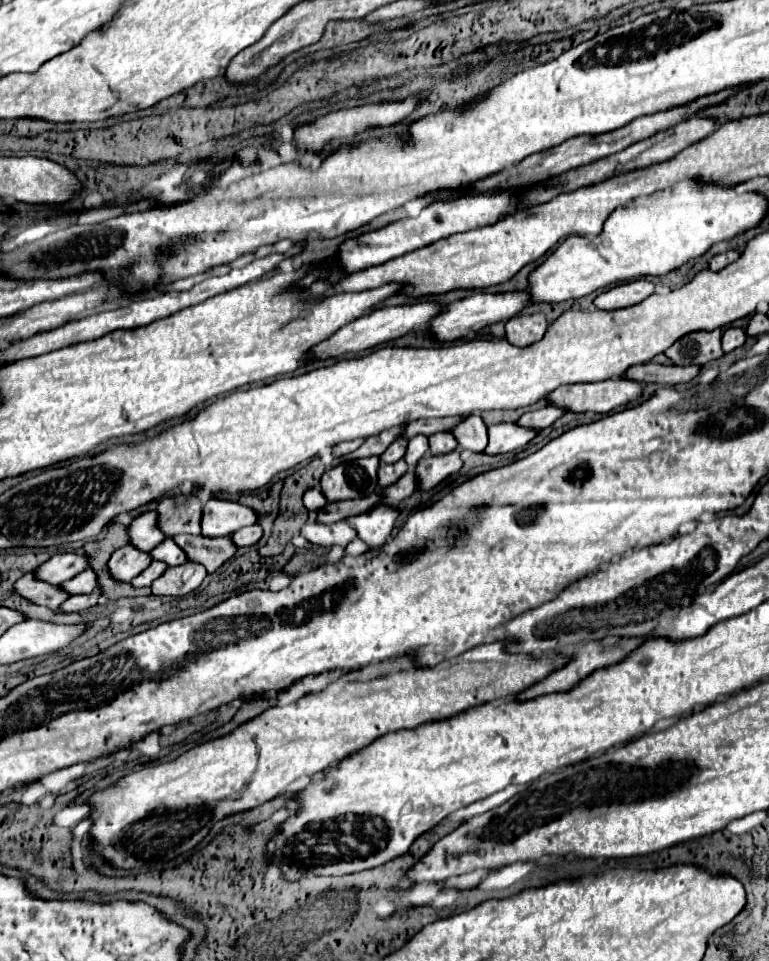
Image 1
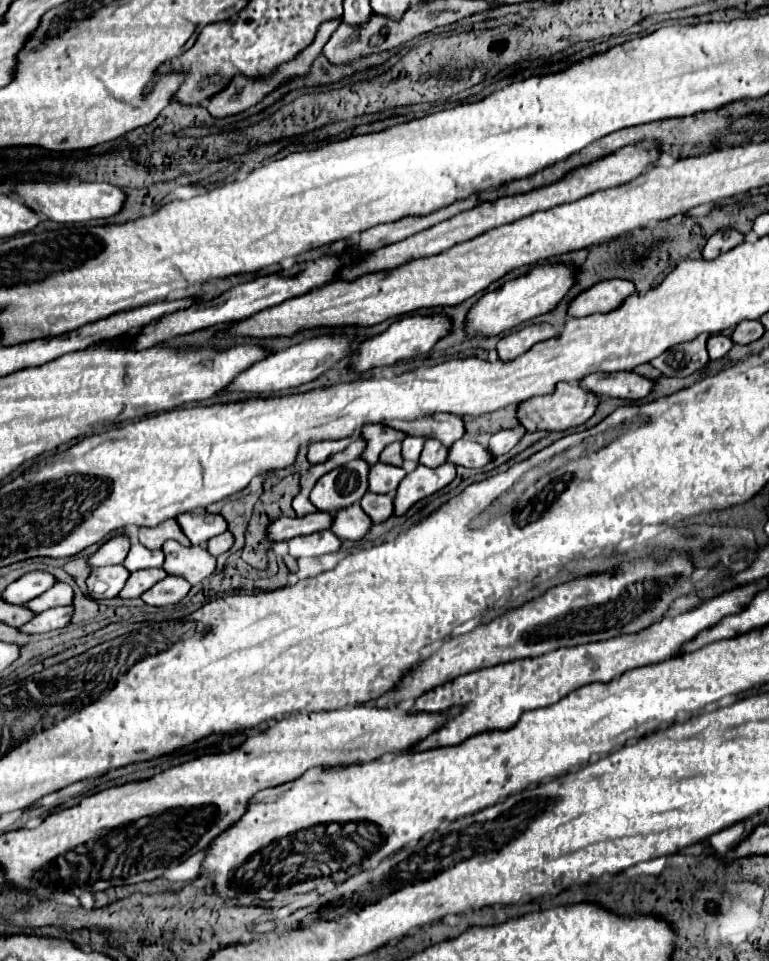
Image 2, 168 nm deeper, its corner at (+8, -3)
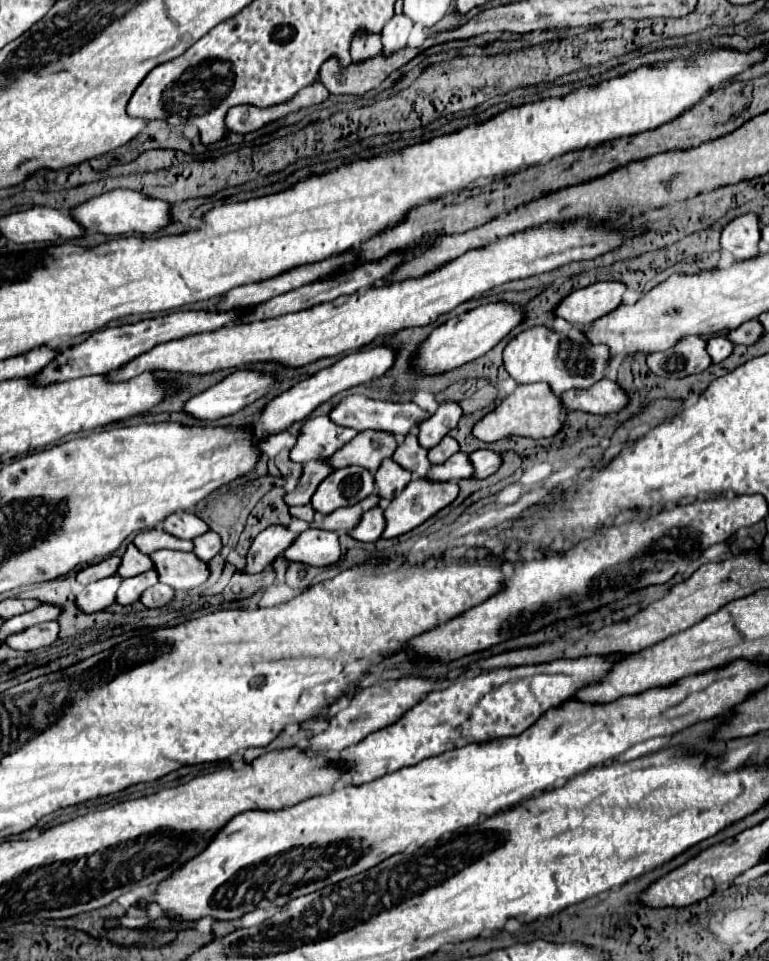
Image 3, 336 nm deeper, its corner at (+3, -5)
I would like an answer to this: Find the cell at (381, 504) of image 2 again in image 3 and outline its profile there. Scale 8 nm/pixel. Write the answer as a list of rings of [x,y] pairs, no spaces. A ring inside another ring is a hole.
[[[373,508],[361,516],[359,524],[353,530],[349,530],[349,536],[359,542],[377,542],[383,528],[385,528],[383,508]]]

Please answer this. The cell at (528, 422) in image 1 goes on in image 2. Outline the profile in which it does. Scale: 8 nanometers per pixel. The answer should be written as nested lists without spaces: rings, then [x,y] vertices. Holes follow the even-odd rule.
[[[524,426],[500,430],[500,432],[496,432],[496,434],[490,438],[488,450],[494,450],[494,452],[492,452],[494,456],[502,456],[502,454],[506,454],[508,450],[512,450],[524,434],[526,434],[526,428],[524,428]]]

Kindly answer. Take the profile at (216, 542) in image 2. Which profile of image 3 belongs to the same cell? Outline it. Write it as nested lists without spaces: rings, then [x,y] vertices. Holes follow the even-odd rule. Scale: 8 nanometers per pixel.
[[[213,530],[197,536],[197,538],[193,540],[193,544],[195,544],[195,550],[193,550],[195,556],[197,556],[199,560],[203,560],[203,562],[209,562],[215,554],[221,552],[221,538],[219,538],[219,534],[213,532]]]

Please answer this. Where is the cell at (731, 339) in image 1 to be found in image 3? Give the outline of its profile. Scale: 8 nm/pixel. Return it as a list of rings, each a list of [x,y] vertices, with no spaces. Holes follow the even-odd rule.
[[[713,336],[707,340],[707,354],[715,364],[723,362],[731,352],[733,352],[733,344],[725,336]]]

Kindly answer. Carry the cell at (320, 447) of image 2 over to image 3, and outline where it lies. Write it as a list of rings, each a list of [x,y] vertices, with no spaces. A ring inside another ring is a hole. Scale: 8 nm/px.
[[[313,416],[307,418],[299,430],[297,442],[289,452],[293,462],[305,464],[311,460],[323,460],[337,452],[337,448],[345,446],[351,438],[355,438],[357,430],[339,426],[329,420],[329,416]]]

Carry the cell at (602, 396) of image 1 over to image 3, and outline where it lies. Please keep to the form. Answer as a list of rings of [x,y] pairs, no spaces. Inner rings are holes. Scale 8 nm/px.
[[[519,384],[509,396],[501,400],[501,404],[485,414],[473,428],[473,436],[483,442],[497,442],[509,436],[527,436],[527,438],[539,438],[539,436],[553,436],[557,428],[561,428],[561,414],[565,408],[557,404],[559,396],[553,396],[549,392],[547,384]]]

